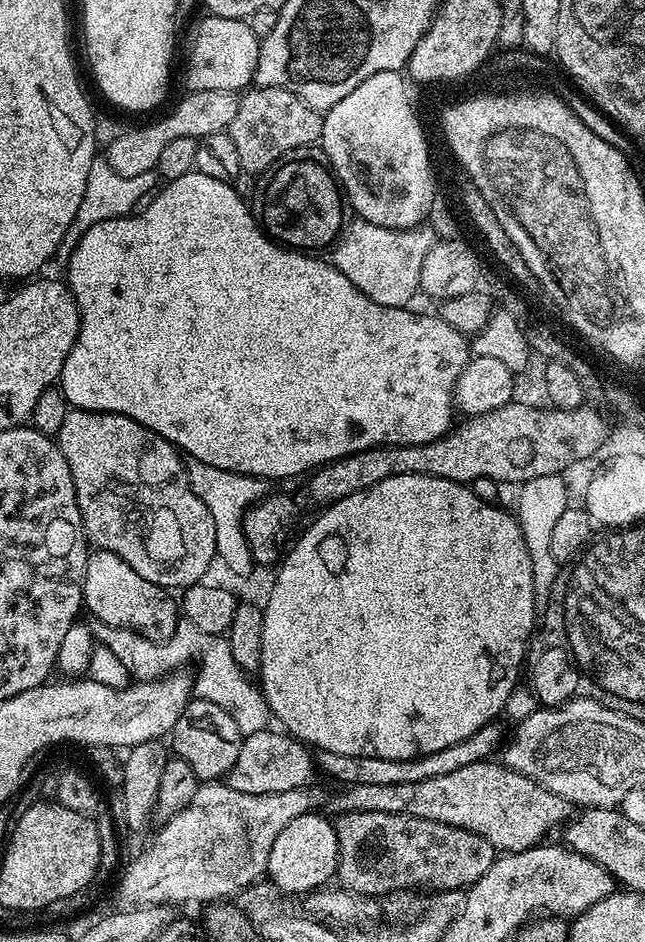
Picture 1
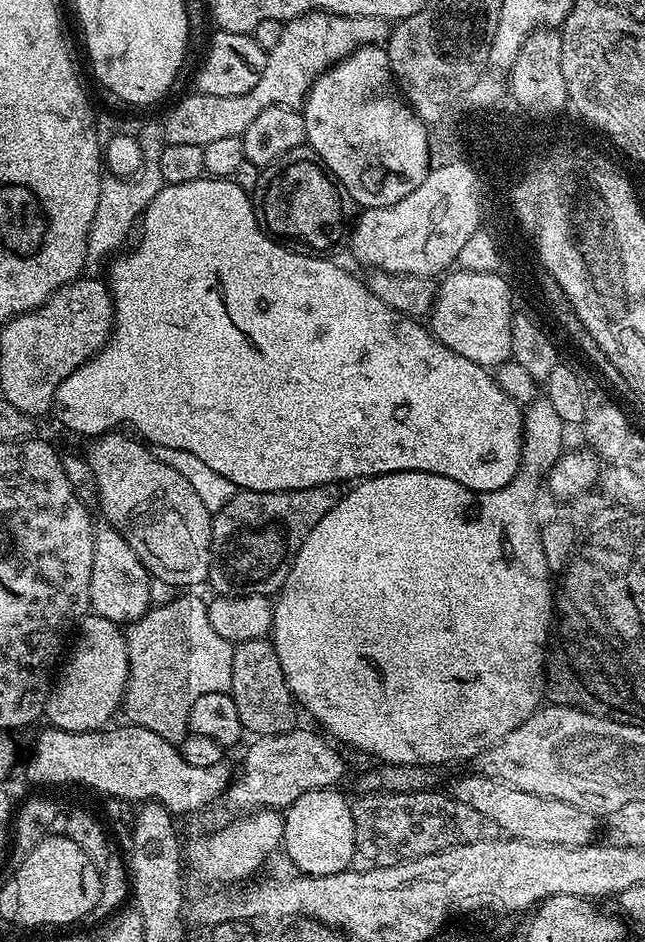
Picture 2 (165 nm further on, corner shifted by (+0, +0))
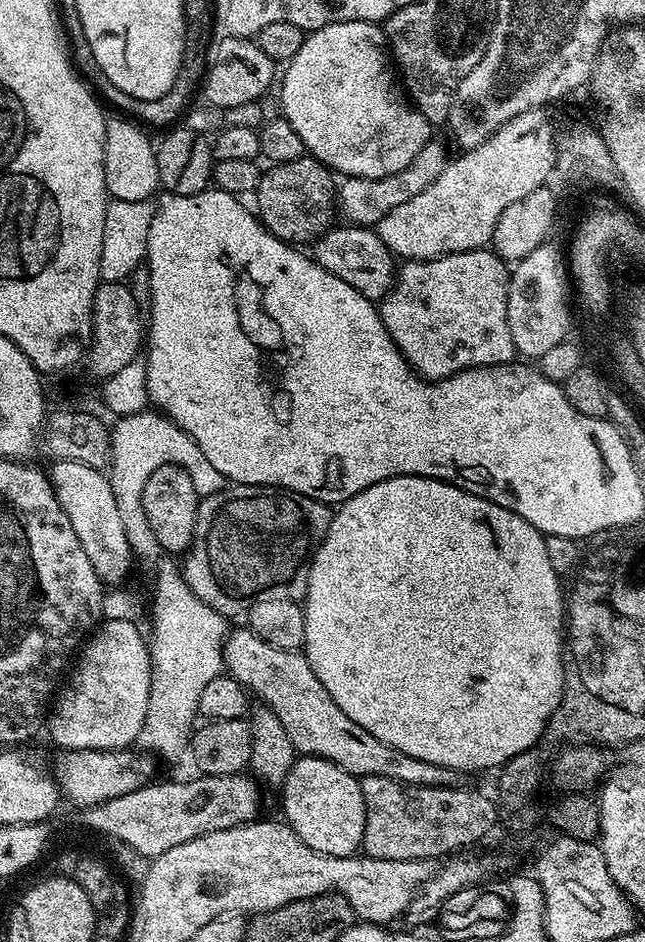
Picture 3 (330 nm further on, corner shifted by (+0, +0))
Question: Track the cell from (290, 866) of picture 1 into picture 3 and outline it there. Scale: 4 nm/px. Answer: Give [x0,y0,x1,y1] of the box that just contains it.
[282,756,366,856]

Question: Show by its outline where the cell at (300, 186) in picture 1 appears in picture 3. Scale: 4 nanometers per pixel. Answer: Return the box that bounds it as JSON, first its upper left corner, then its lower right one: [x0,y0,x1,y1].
[254,154,338,245]

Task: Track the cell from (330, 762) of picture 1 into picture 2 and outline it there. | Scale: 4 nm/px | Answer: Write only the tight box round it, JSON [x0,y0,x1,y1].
[228,726,344,814]

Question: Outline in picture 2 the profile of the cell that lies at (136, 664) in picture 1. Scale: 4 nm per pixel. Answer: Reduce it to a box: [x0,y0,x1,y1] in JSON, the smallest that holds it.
[122,594,233,745]

